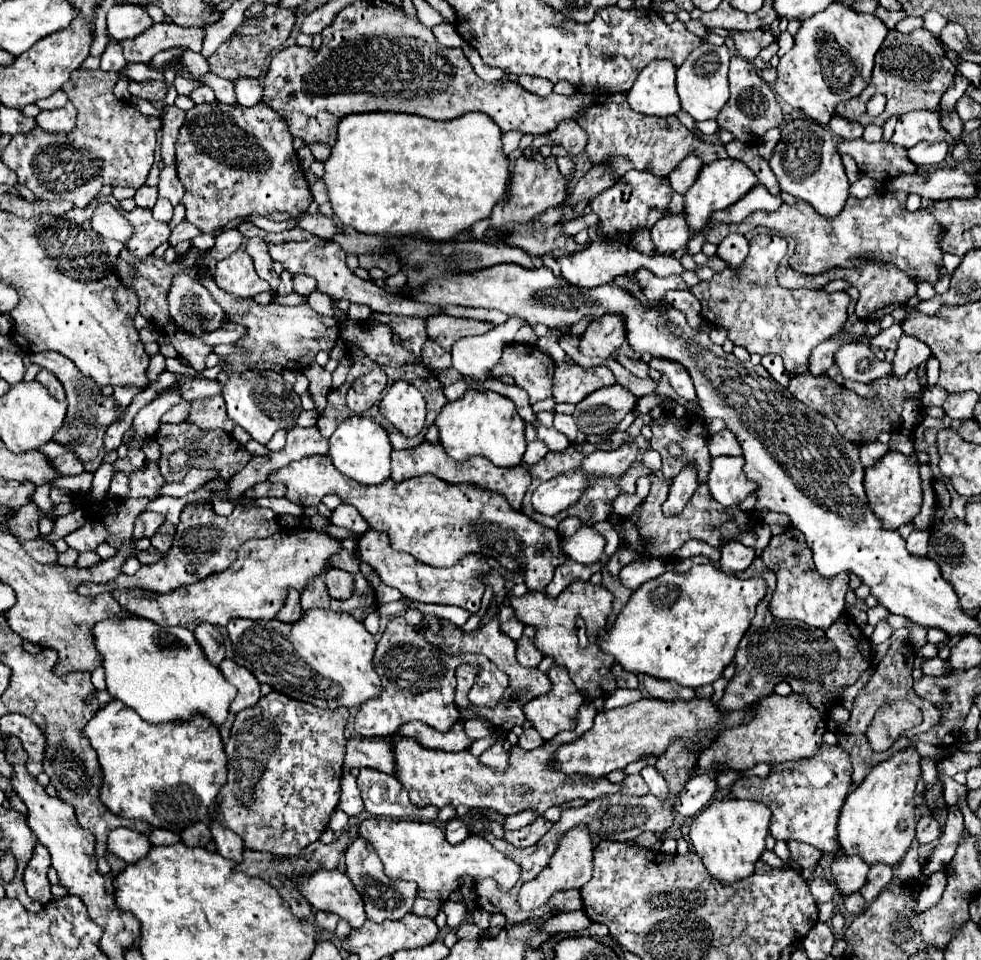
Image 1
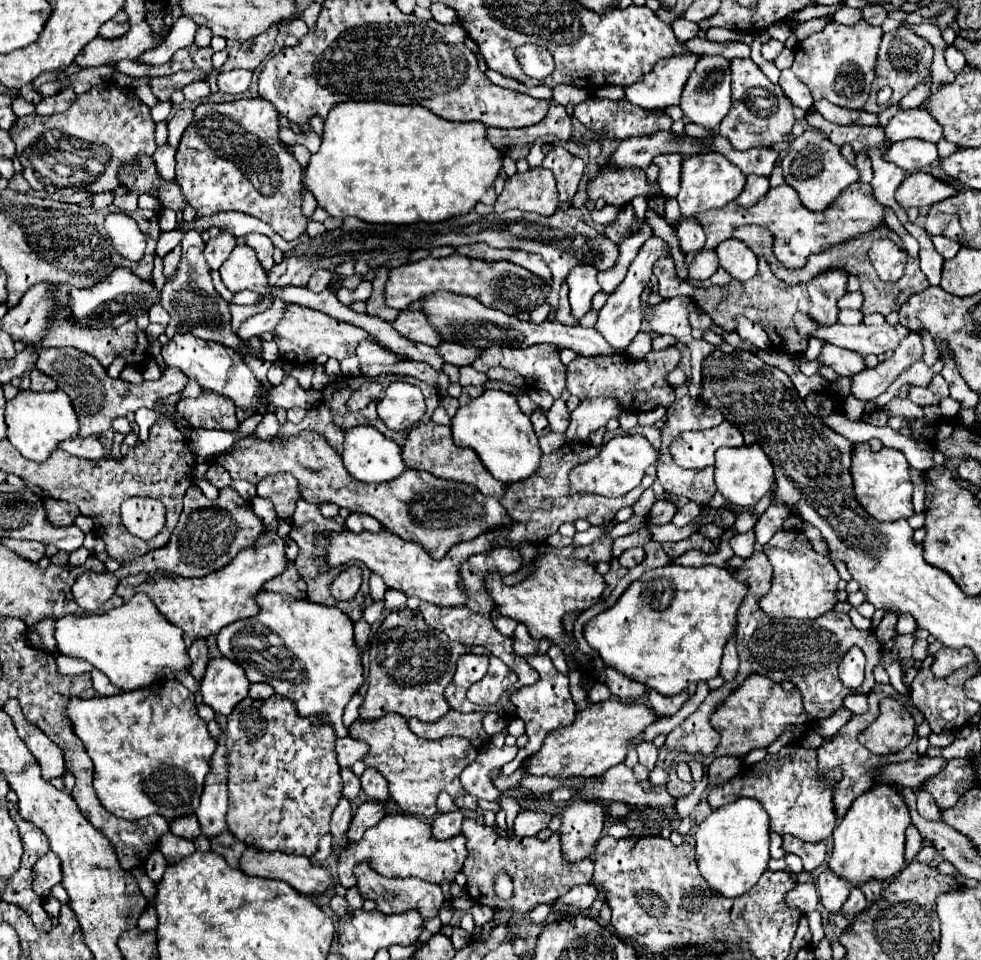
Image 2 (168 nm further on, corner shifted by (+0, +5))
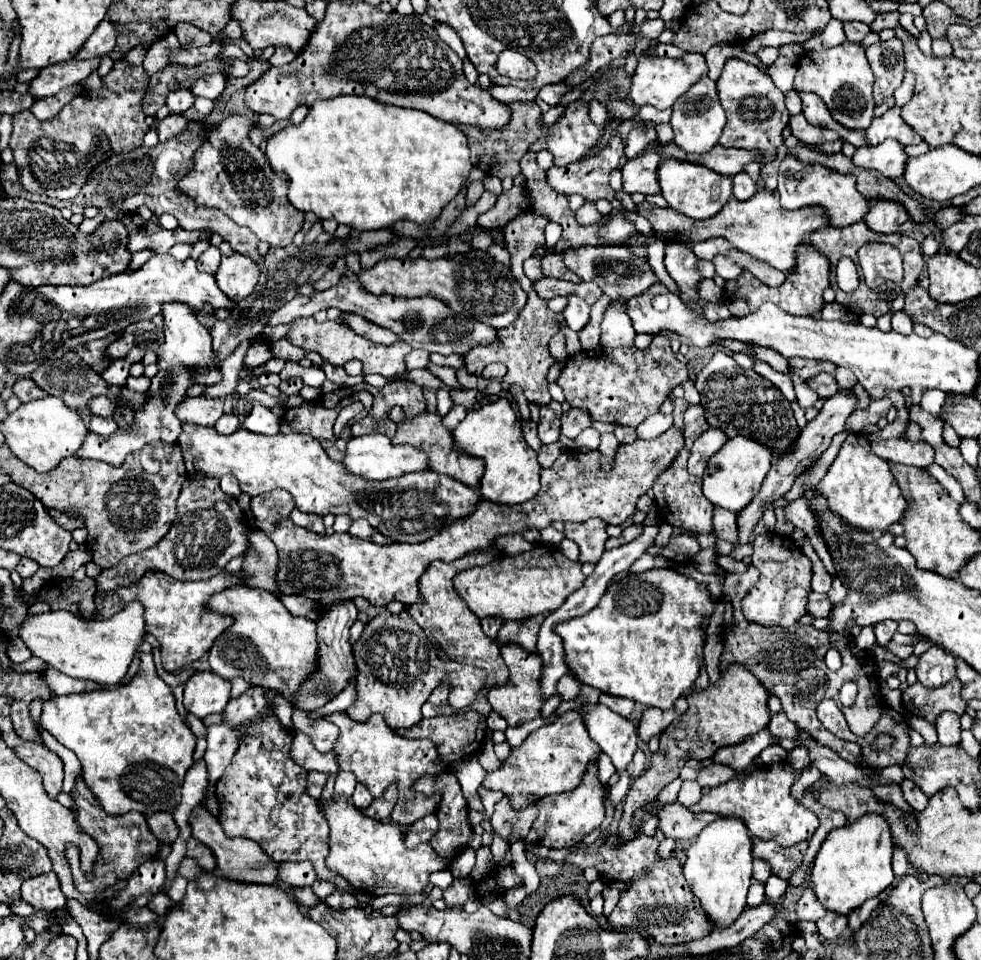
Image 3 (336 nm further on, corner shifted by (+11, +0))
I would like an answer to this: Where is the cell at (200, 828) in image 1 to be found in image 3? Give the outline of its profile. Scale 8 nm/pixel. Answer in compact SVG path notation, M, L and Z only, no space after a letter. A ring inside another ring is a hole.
M157 811L155 815L149 815L147 823L149 823L153 835L165 845L171 845L179 835L179 829L173 821L173 815L167 813L167 811Z

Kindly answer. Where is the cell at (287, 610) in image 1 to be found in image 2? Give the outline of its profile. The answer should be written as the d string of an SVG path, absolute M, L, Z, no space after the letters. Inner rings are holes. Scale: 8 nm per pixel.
M288 564L286 572L282 572L278 578L272 578L266 582L264 590L278 592L278 594L290 594L290 596L302 600L306 596L306 582L300 578L296 568L292 564Z

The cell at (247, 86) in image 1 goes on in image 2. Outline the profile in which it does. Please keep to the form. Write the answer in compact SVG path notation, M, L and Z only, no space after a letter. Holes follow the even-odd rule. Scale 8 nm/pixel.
M250 70L220 72L218 74L218 88L220 88L220 92L228 92L228 94L242 94L250 88L250 80L252 80Z

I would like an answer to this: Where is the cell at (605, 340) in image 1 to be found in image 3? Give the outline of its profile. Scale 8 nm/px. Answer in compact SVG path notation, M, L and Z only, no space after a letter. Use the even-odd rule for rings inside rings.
M611 305L601 323L601 345L603 347L631 347L635 339L629 315L619 305Z

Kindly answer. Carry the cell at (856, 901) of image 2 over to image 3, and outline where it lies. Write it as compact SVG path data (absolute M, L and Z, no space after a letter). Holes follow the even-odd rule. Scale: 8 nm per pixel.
M827 913L823 919L817 921L817 927L819 927L819 935L823 939L829 939L829 941L835 941L837 937L841 937L847 929L847 917L843 915L835 915L835 913Z

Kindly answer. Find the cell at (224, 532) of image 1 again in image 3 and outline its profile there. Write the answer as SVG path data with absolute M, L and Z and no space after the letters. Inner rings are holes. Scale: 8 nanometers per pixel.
M215 477L187 479L183 483L177 501L177 517L169 533L155 547L141 551L137 555L129 555L127 559L123 559L123 563L105 569L95 583L97 589L101 591L129 587L135 585L147 571L163 571L177 581L209 579L221 573L223 567L233 557L241 557L245 549L247 549L247 521L245 513L237 505L237 499L225 495L219 487L219 479Z

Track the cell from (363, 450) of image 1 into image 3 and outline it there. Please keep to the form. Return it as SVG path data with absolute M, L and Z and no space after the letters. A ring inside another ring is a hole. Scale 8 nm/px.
M369 433L363 437L353 437L347 445L343 465L359 477L373 479L373 481L385 481L385 479L395 479L405 473L417 473L417 471L427 471L429 469L429 459L423 449L415 449L409 445L393 445L391 439L383 433Z

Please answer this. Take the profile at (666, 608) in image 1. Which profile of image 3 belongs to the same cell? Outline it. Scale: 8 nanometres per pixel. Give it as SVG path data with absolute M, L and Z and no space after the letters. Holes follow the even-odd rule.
M655 567L643 573L627 573L615 579L599 605L583 617L575 617L555 625L555 633L563 641L565 663L569 673L583 685L595 687L613 697L627 697L645 707L671 709L673 703L685 695L695 679L703 661L703 621L711 617L715 603L703 583L681 575L669 567Z

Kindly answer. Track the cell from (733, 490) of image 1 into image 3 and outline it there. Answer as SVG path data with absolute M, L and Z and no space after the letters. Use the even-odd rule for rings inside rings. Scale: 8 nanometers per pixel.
M741 435L729 439L725 447L721 447L721 451L711 457L705 469L705 475L703 475L705 497L715 507L723 507L727 511L739 513L757 495L765 475L771 469L771 459L773 459L773 451L767 449L767 445L761 445L759 441L753 441Z

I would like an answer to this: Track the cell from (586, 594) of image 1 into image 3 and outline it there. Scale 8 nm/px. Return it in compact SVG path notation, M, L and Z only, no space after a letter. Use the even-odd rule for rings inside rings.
M537 543L531 551L505 555L485 567L471 567L455 575L453 587L467 607L479 617L503 617L505 621L527 619L545 611L555 611L563 601L583 585L581 563L567 559L557 547Z

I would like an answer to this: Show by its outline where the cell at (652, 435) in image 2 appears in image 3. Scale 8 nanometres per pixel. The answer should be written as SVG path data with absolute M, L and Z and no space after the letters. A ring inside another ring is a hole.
M671 427L667 433L651 441L637 439L633 445L619 445L615 467L609 473L599 471L599 451L565 451L557 457L555 465L543 469L541 491L535 499L521 503L519 507L507 507L491 501L483 501L475 513L467 519L457 519L449 523L449 529L439 531L423 543L393 543L377 545L351 537L349 533L317 535L295 527L289 521L289 513L295 509L291 493L275 489L251 499L251 511L255 515L255 525L265 531L279 549L277 563L277 589L281 595L303 595L321 605L335 601L349 601L355 597L365 597L371 605L387 605L391 601L401 601L405 607L421 603L419 577L425 573L427 565L435 559L455 561L469 553L469 549L485 549L495 537L521 533L527 527L545 529L553 521L587 521L599 517L609 525L623 525L633 513L637 499L645 495L659 473L663 473L679 455L683 447L683 431Z

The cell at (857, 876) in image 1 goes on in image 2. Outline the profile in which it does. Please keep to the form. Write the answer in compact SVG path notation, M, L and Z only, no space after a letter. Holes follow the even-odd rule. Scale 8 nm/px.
M826 868L818 876L816 888L820 894L820 902L828 912L840 912L850 894L850 886L846 886L846 882L842 882L842 878L838 878L830 868Z

